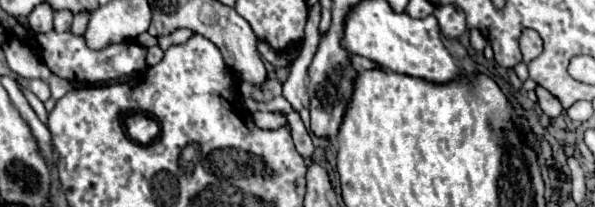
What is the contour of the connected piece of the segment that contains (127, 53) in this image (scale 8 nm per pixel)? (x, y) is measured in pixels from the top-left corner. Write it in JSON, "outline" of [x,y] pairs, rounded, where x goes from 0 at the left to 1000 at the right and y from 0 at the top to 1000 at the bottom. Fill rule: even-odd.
{"outline":[[[84,150],[77,169],[61,169],[61,198],[67,217],[67,275],[81,314],[81,333],[114,391],[155,391],[155,401],[175,401],[192,391],[195,372],[239,353],[245,343],[245,256],[249,237],[239,227],[229,198],[212,198],[192,227],[178,227],[178,246],[151,246],[138,179],[121,169],[118,150],[94,159]]]}

